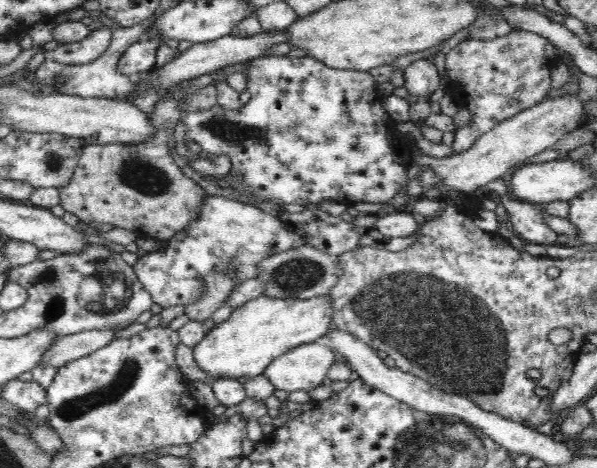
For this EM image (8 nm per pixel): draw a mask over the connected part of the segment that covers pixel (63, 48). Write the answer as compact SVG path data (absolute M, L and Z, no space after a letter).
M104 26L92 31L89 37L75 43L60 44L50 59L60 64L85 65L99 59L109 48L112 41L112 30Z

